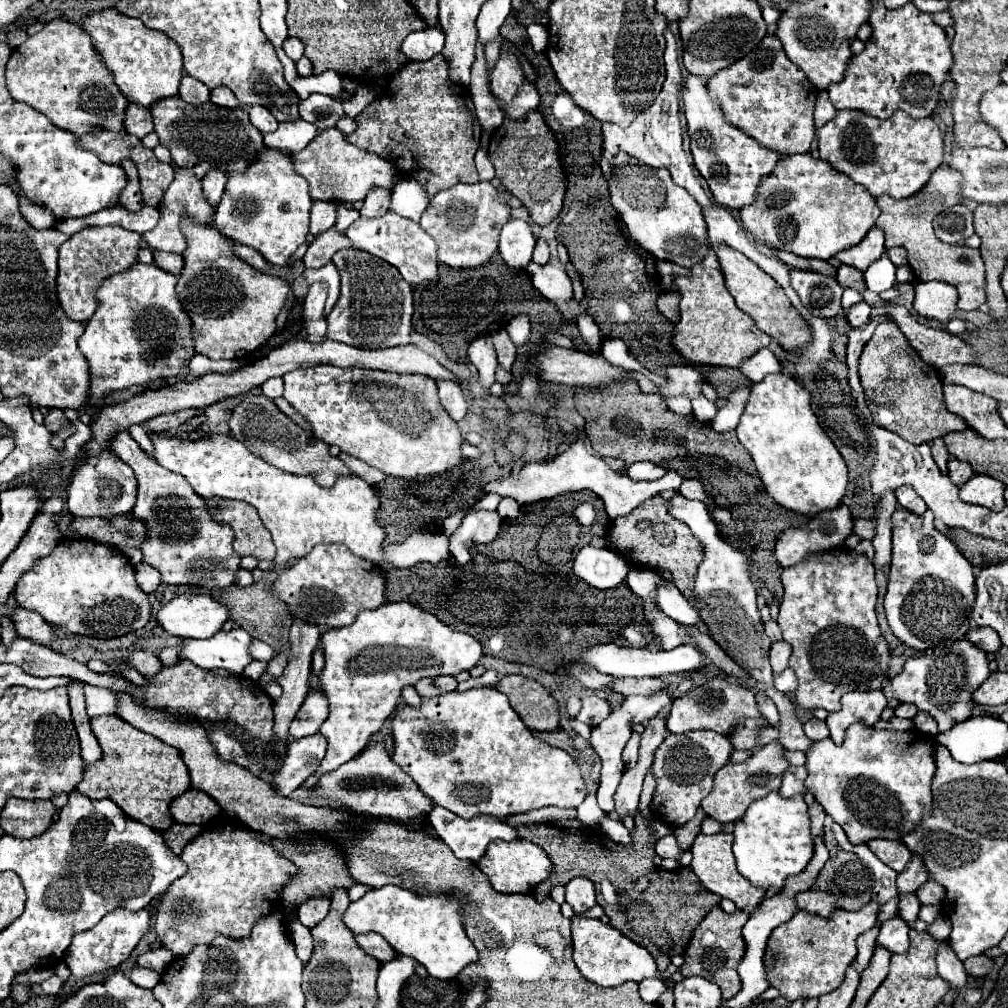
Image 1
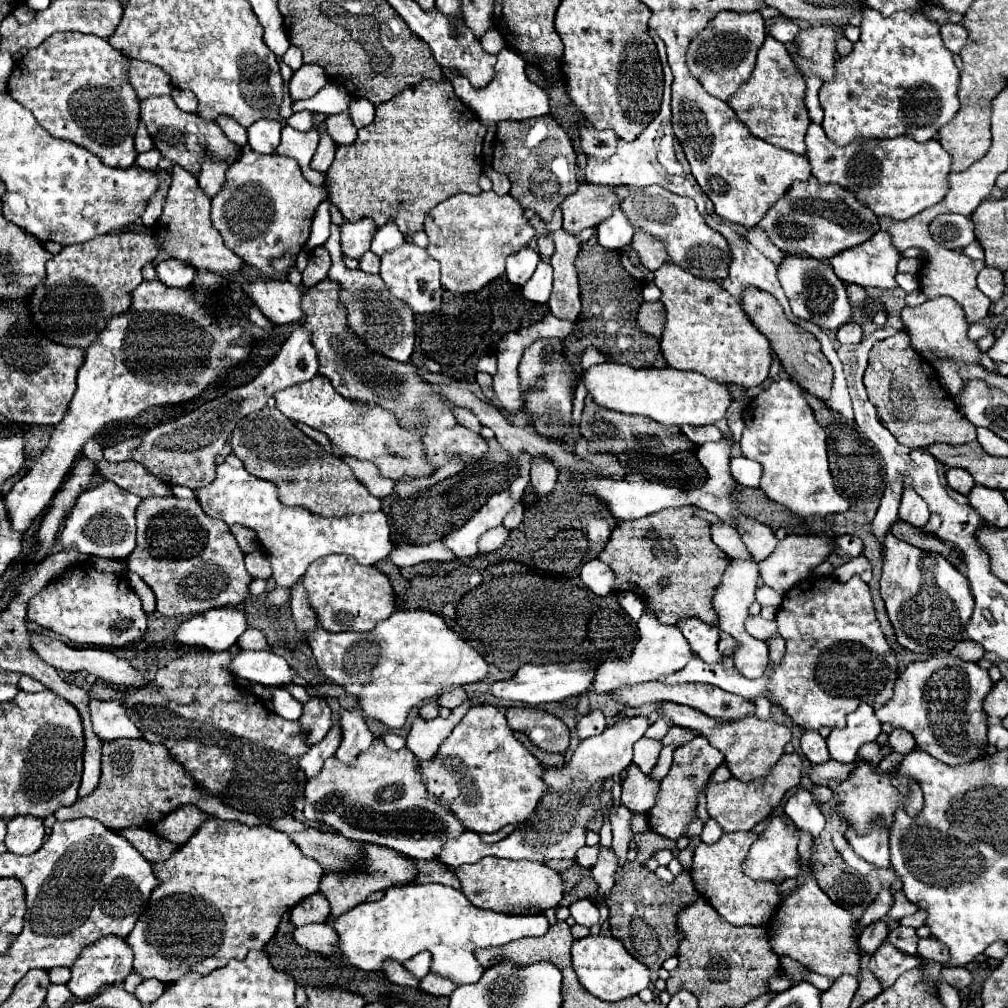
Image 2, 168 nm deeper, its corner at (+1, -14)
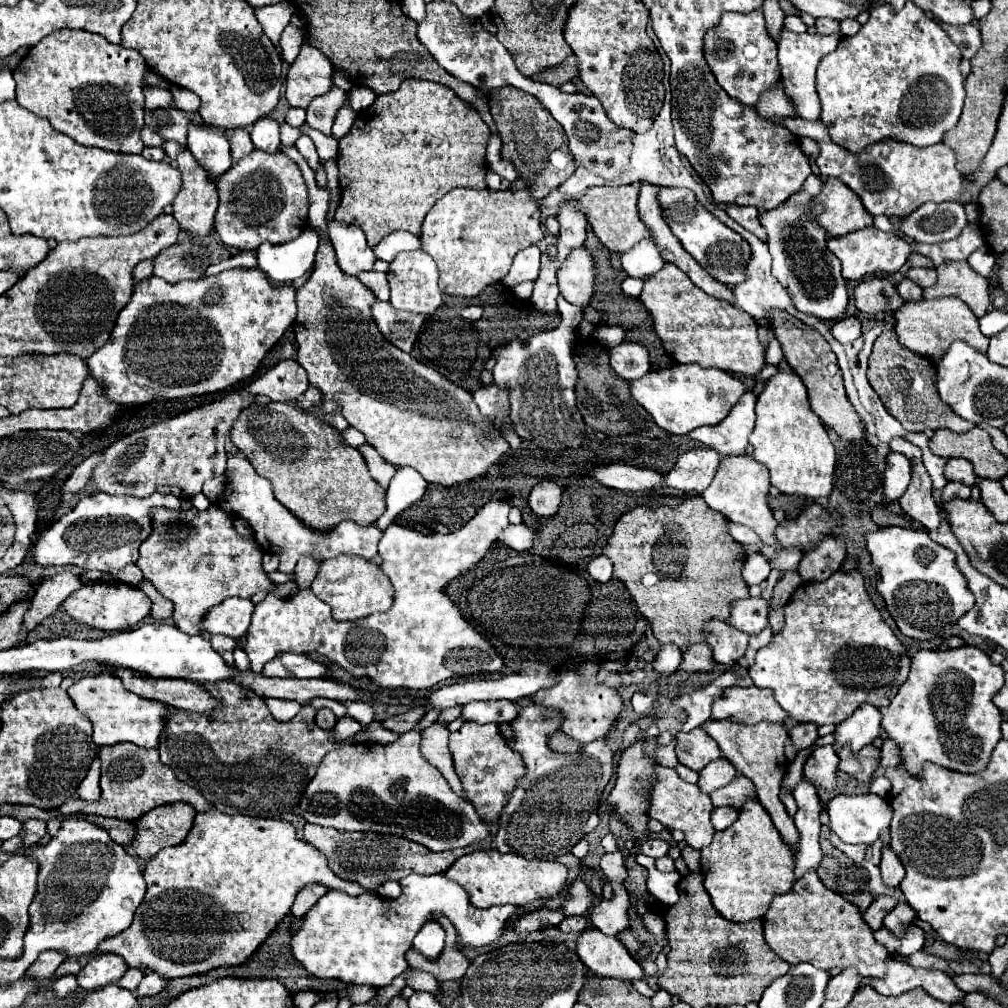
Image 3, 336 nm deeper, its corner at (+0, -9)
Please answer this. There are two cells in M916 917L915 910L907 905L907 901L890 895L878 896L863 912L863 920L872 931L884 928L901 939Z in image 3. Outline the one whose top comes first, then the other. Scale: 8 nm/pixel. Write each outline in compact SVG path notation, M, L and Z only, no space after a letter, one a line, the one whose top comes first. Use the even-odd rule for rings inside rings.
M880 895L871 902L866 912L863 912L863 920L866 925L870 926L872 931L883 928L883 920L895 906L898 905L899 899L890 895Z
M900 900L898 901L898 905L885 916L883 928L892 932L894 936L902 939L916 917L915 910L907 905L907 901Z

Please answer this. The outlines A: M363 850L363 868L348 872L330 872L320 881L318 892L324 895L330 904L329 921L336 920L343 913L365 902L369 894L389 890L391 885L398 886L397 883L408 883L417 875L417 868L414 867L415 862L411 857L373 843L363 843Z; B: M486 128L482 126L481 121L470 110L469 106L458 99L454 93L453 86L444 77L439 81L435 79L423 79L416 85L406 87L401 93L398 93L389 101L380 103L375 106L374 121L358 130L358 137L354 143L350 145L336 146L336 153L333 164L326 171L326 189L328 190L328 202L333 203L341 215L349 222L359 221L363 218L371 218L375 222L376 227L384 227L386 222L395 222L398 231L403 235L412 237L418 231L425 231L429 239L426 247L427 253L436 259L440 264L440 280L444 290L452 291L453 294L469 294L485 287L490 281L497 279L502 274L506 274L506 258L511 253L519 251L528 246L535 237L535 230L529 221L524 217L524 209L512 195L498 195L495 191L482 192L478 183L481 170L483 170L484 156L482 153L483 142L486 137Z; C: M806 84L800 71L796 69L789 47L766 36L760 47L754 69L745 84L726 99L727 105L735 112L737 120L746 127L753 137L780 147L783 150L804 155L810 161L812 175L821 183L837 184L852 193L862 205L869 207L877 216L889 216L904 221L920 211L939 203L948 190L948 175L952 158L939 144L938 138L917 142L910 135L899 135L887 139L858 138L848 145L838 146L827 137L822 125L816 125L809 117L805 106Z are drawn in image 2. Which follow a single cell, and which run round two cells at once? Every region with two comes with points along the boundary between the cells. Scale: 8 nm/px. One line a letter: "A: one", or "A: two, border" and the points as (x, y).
A: one
B: two, border (481, 192), (474, 194), (458, 192), (445, 198), (424, 219), (424, 230)
C: two, border (811, 121), (804, 136), (806, 155)

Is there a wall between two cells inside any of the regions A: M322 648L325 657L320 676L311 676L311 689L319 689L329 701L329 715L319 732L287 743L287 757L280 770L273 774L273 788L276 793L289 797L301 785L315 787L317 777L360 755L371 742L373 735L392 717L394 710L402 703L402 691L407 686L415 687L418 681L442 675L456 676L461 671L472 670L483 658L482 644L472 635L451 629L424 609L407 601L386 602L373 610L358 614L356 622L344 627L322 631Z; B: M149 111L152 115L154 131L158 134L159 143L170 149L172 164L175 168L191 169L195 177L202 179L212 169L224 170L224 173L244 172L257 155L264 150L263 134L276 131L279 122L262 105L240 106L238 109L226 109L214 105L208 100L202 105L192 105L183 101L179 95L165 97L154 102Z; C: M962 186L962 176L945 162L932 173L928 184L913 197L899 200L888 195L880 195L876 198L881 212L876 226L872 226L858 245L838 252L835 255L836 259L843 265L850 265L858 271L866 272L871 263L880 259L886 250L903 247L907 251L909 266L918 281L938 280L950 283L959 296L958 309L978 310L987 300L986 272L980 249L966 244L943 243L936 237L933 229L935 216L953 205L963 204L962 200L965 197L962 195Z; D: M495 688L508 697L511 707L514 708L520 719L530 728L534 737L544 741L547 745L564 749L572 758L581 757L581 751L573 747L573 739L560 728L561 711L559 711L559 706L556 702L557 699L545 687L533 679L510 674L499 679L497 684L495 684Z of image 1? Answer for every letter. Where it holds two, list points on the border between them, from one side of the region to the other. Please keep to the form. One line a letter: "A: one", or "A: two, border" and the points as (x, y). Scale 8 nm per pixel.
A: two, border (319, 732), (323, 734), (327, 747), (319, 766), (303, 784)
B: two, border (244, 107), (249, 121), (262, 134)
C: two, border (876, 226), (883, 232), (886, 249)
D: two, border (559, 728), (552, 731), (531, 730)

